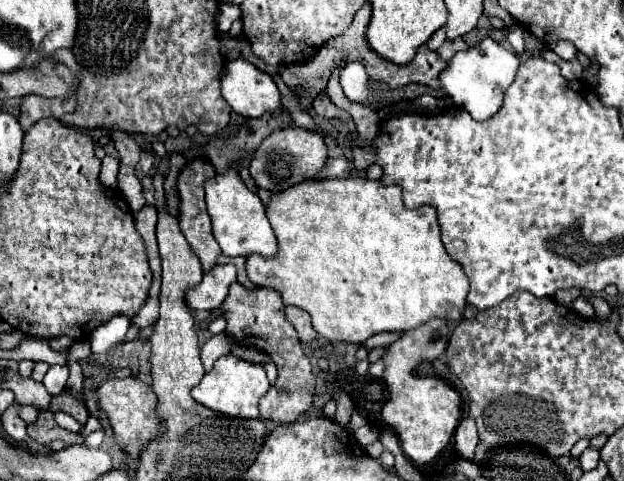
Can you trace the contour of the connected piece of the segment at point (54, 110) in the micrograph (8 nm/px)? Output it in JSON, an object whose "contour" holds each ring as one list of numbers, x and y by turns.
{"contour":[[24,95,22,105,20,105,20,125,24,131,28,131,34,123,38,123,44,117,62,117,64,113,72,113,74,109,74,99,48,99,40,95]]}

